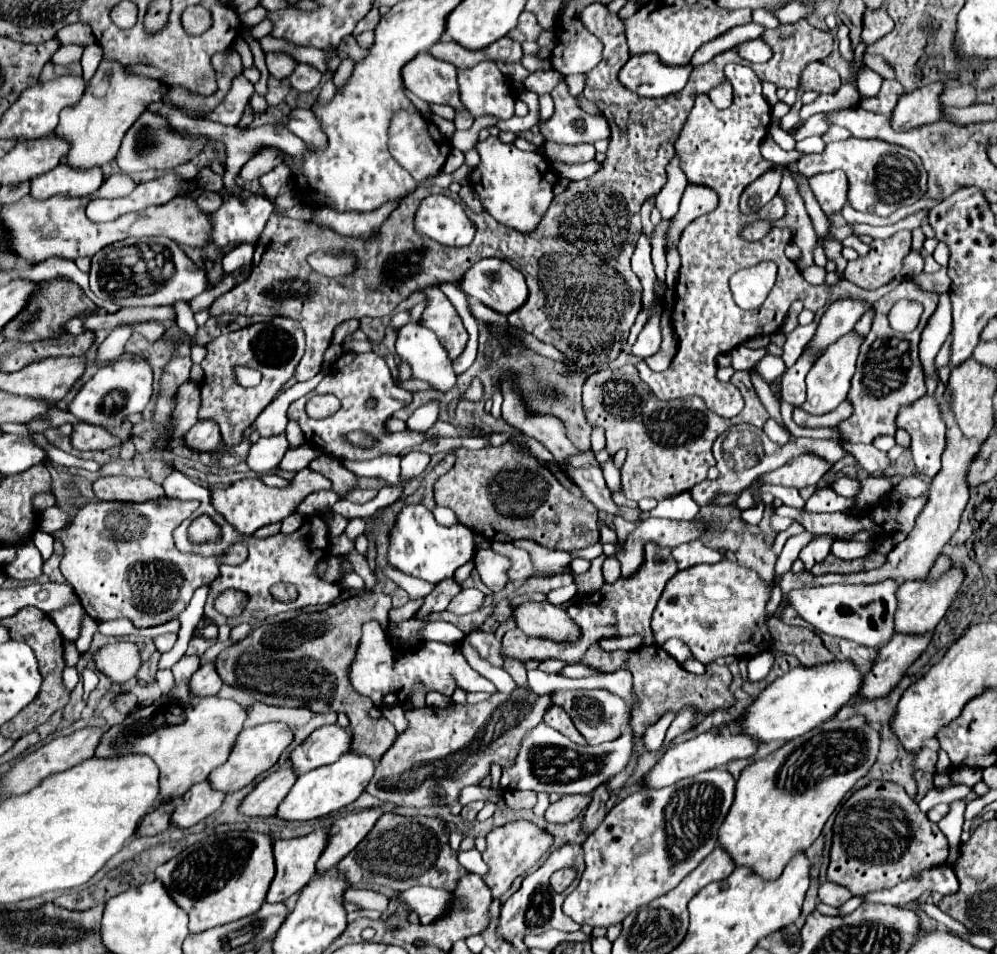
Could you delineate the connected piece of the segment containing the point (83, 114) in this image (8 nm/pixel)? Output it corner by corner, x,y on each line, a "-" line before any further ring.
102,61
82,99
72,107
62,109
60,123
54,129
54,135
70,143
66,163
74,169
90,169
114,161
128,127
138,119
140,113
146,111
148,103
160,101
166,89
168,87
156,83
156,79
126,73
120,63

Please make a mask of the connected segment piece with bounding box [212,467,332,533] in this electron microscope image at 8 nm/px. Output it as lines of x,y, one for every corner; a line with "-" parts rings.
304,467
302,471
298,471
292,479
292,483
284,489
278,487
268,487
262,483
262,479
254,477
254,479
240,479
236,483
232,483
228,489
212,489
212,503
216,510
230,521
240,533
254,533
256,529
268,525
268,523
276,523
282,521
284,517
292,515
296,511
296,507
300,505
300,501
318,491
318,489
330,489
332,481
326,479
322,473
312,471
310,467

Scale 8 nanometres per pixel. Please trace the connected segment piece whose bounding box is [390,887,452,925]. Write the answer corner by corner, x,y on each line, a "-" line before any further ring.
410,887
390,899
406,903
410,911
418,913
420,921
428,925
448,911
452,895
444,889
434,889
434,887

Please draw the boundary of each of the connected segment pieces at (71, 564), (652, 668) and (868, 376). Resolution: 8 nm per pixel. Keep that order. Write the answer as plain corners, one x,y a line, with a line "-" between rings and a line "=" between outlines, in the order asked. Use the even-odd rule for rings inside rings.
160,497
154,501
146,501
146,503
92,501
78,511
68,531
52,533
52,535
62,537
64,541
64,557
60,561
60,571
66,577
66,581
72,585
74,593
80,597
84,611
94,621
104,623
112,619
130,619
136,629
146,629
146,627
168,623
186,609
186,605
190,603
198,587
218,577
220,564
238,566
246,561
244,545
229,547
222,559
180,553
174,545
172,531
186,517
190,517
192,509
198,509
198,501
176,501
170,497
=
592,645
588,653
584,655
584,663
600,669
600,671
616,671
618,667
628,667
634,677
634,693
642,701
638,707
632,709
632,719
630,725
634,729
636,737
644,735
644,729
658,721
666,711
678,713
680,707
684,705
694,705
702,713
710,715
718,707
728,707
734,703
732,693
728,691
728,685
732,681
732,673
728,667
718,667
718,665
708,665
704,675
692,675
684,671
662,647
638,647
634,651
604,651
600,645
=
902,281
894,291
884,295
874,305
876,319
860,347
856,373
852,377
852,387
848,393
848,403
852,405
854,411
848,419
836,425
840,435
846,437
846,441
872,443
872,439
878,435
896,435
896,417
898,417
900,407
910,405
926,395
922,365
918,361
918,343
920,343
920,333
924,325
936,311
936,303
938,303
938,295
920,291
912,281
-
898,299
914,299
926,307
918,327
912,333
898,333
888,323
888,313

